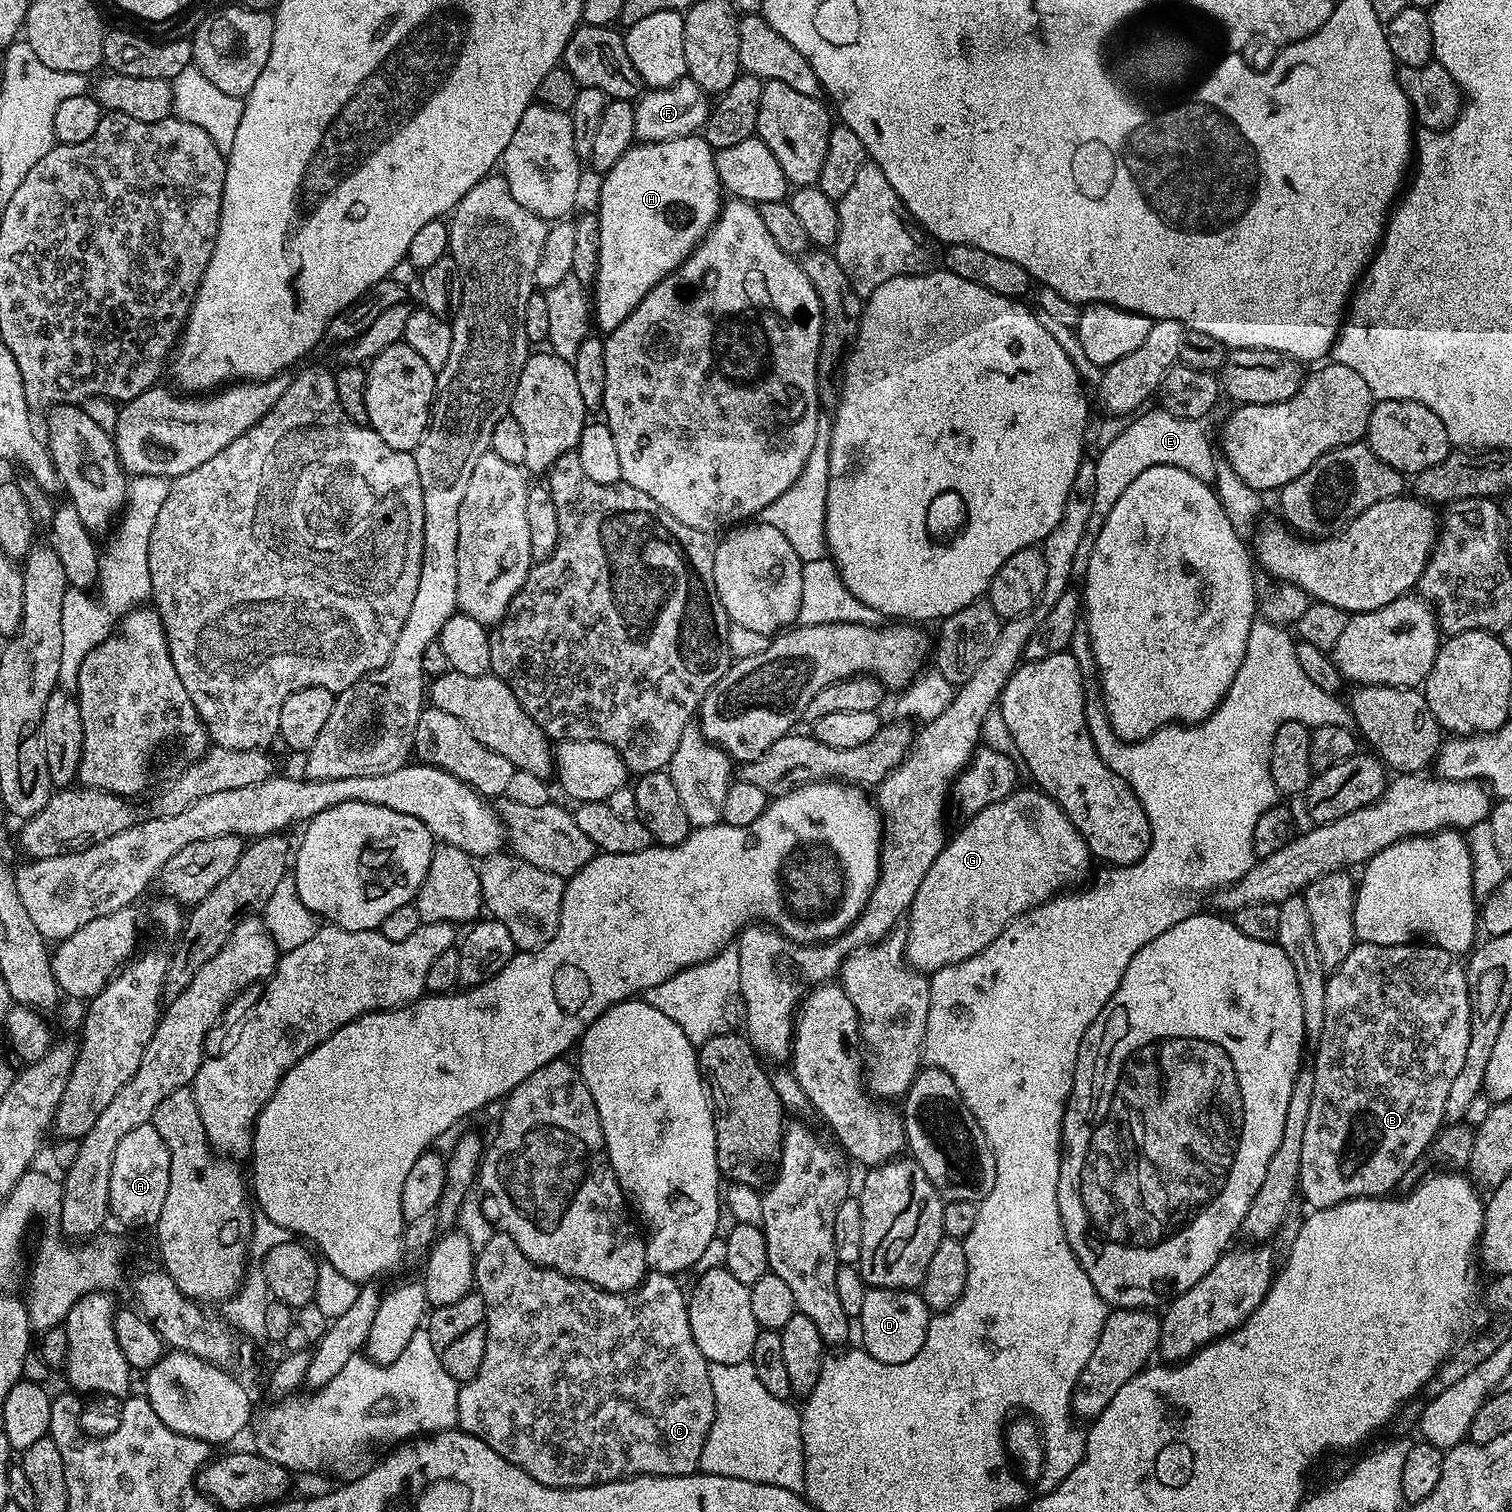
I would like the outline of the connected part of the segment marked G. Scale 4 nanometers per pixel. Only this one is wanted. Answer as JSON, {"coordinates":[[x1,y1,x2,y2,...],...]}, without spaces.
{"coordinates":[[1032,786,1023,788,1011,792,1005,800,999,800,990,806,986,806,986,810,982,810,977,816,965,819,963,821,965,824,961,826,960,833,953,840,951,837,945,843,943,850,938,854,938,858,934,858,934,866,930,866,930,870,926,870,926,878,922,878,922,886,918,886,918,894,914,894,914,902,906,917,908,928,906,927,906,950,904,954,907,956,909,964,917,972,931,974,940,968,946,967,947,964,957,964,982,950,986,950,986,946,990,946,990,942,994,942,999,938,1002,930,1007,928,1008,924,1015,920,1016,917,1021,916,1023,912,1029,912,1031,908,1046,903,1047,900,1061,895,1065,890,1075,889,1089,879,1088,867,1094,864,1094,857,1092,851,1086,846,1082,834,1078,834,1078,830,1070,822,1070,818,1061,810,1058,802,1052,799,1047,792,1039,791]]}

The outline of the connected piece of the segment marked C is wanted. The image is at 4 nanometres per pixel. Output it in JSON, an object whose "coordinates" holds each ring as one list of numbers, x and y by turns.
{"coordinates":[[496,1232,490,1238,490,1242,486,1242,486,1246,482,1246,476,1252,476,1283,474,1288,480,1294,482,1302,485,1303,485,1354,482,1357,482,1364,472,1380,460,1384,460,1393,458,1394,459,1431,468,1432,472,1436,482,1438,482,1442,486,1442,486,1446,490,1446,490,1450,502,1454,502,1458,506,1458,514,1466,526,1470,526,1474,530,1474,530,1478,534,1478,539,1484,545,1484,551,1488,589,1488,595,1484,609,1484,615,1480,629,1480,631,1476,693,1475,700,1467,702,1446,706,1446,710,1426,716,1417,716,1407,714,1406,714,1390,710,1386,710,1374,708,1373,710,1362,704,1357,702,1350,698,1350,698,1346,694,1342,694,1334,690,1330,690,1318,688,1317,688,1296,685,1289,684,1292,680,1289,680,1284,676,1280,679,1279,675,1275,649,1271,645,1275,644,1281,632,1292,603,1292,598,1286,587,1284,581,1280,571,1280,570,1277,562,1275,561,1272,556,1272,553,1268,543,1268,534,1262,530,1262,530,1258,526,1258,526,1254,522,1254,522,1250,518,1250,518,1242,514,1242,514,1238,510,1238,505,1232]]}

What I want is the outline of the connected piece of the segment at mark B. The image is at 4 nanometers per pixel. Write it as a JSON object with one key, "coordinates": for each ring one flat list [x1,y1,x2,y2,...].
{"coordinates":[[1357,942,1346,954,1346,962,1331,969,1326,986,1326,1022,1322,1026,1314,1061,1314,1098,1310,1098,1310,1114,1306,1118,1306,1130,1302,1137,1302,1170,1299,1195,1309,1204,1309,1209,1333,1208,1343,1200,1384,1198,1393,1187,1399,1185,1402,1174,1418,1162,1418,1158,1432,1144,1436,1133,1445,1123,1446,1098,1462,1061,1466,1059,1466,1046,1470,1046,1470,1018,1472,1007,1468,997,1468,974,1463,963,1455,955,1427,942,1410,944,1366,944]]}

